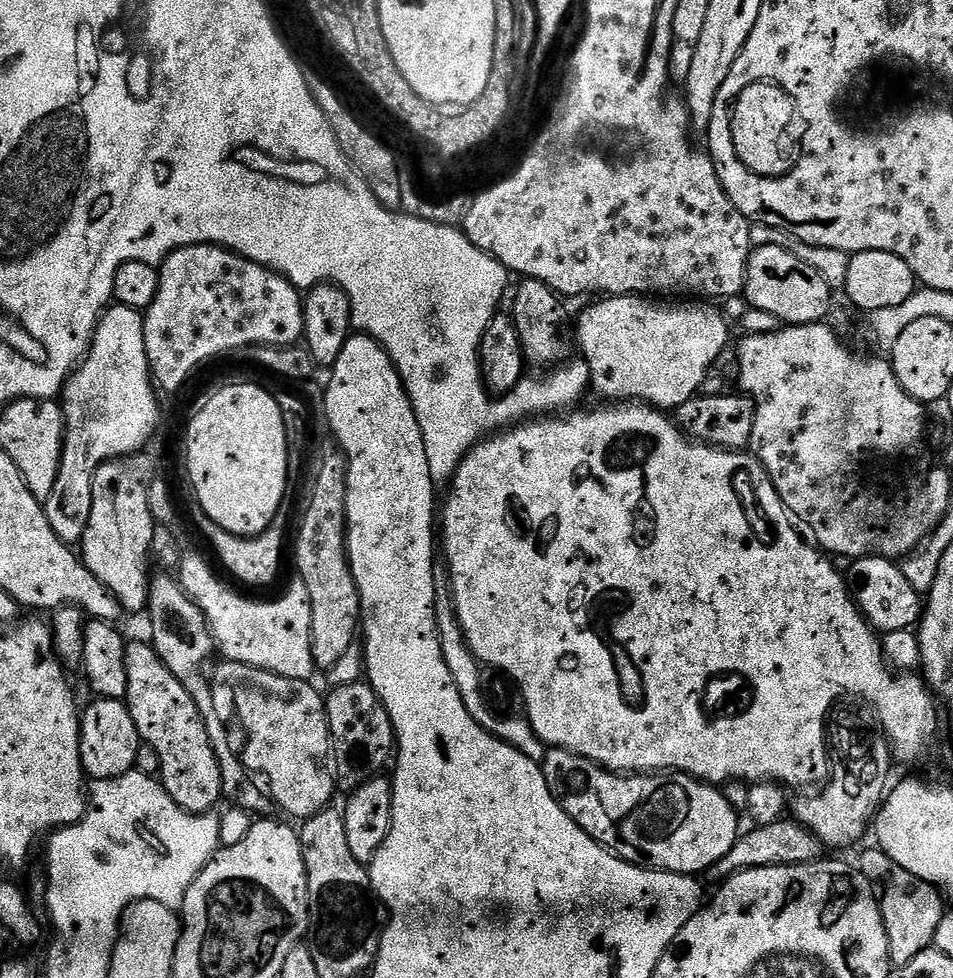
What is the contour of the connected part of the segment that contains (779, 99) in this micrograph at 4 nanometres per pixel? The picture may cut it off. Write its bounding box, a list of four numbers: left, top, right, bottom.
[732,82,810,182]

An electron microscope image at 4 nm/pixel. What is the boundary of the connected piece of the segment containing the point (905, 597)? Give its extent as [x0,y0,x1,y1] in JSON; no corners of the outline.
[851,556,926,634]

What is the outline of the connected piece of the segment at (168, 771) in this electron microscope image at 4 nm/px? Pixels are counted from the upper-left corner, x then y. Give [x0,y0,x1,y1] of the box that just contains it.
[126,643,225,814]

